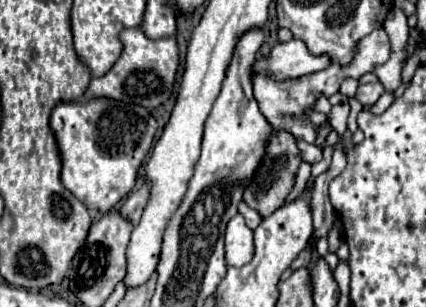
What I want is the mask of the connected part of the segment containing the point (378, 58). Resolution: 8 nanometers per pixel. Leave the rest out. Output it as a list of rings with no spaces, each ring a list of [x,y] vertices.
[[[377,29],[357,45],[357,55],[353,59],[353,77],[361,77],[373,71],[375,65],[381,65],[389,59],[389,37],[385,29]]]

